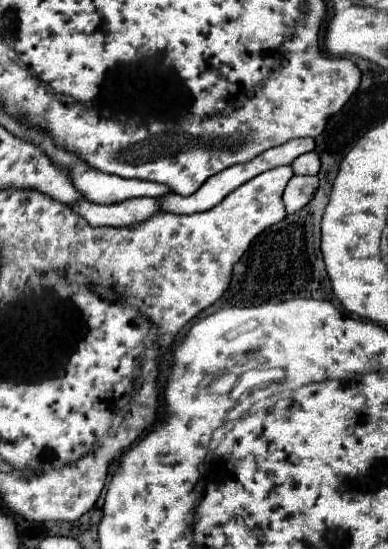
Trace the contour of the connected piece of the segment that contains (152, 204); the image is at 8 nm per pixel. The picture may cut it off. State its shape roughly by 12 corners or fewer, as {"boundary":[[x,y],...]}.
{"boundary":[[151,197],[71,209],[91,225],[135,225],[161,211]]}

